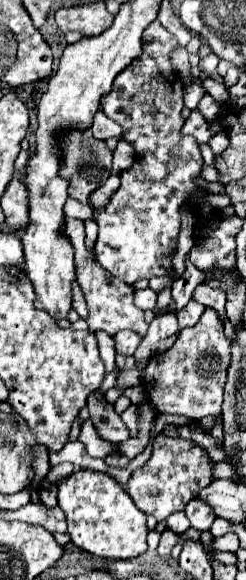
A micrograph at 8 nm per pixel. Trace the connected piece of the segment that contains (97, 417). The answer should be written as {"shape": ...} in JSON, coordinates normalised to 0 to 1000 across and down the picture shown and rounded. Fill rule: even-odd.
{"shape":[[[398,676],[366,683],[358,703],[366,703],[366,724],[382,728],[382,738],[398,741],[398,748],[423,759],[447,759],[472,766],[472,762],[496,762],[528,752],[520,738],[504,734],[504,728],[472,714],[463,700],[447,700],[431,690],[398,686]]]}

